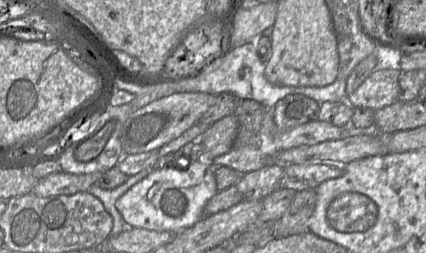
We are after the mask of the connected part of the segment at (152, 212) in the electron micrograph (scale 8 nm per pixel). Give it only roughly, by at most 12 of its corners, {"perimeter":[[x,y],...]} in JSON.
{"perimeter":[[209,159],[155,169],[115,206],[134,228],[174,233],[219,192]]}

